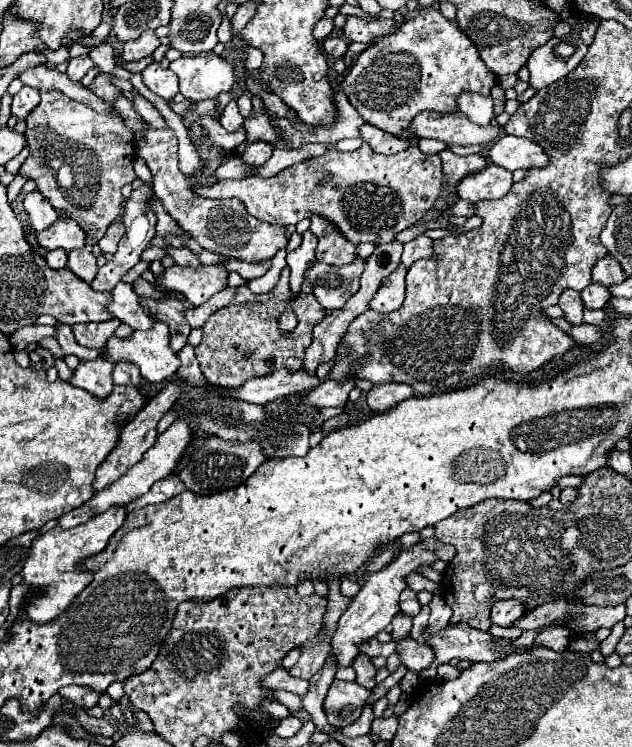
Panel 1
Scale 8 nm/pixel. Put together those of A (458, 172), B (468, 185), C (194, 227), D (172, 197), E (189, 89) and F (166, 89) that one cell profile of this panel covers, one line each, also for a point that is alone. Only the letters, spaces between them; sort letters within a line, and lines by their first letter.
A
B
C D
E
F

